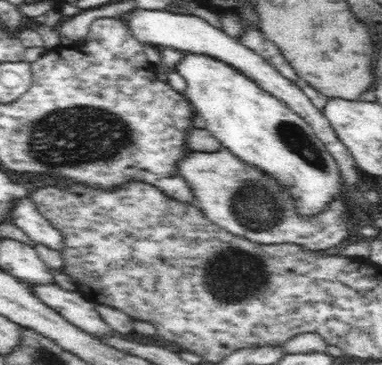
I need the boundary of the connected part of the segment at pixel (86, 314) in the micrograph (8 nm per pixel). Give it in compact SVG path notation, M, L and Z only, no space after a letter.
M54 280L48 284L24 283L46 306L56 311L65 321L88 334L114 336L116 333L97 313L95 302L87 300L79 291L62 288Z

